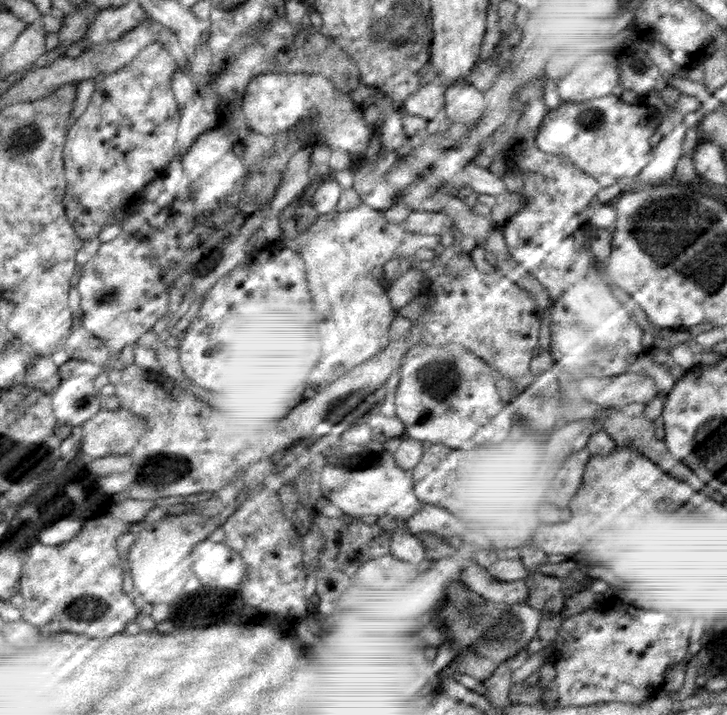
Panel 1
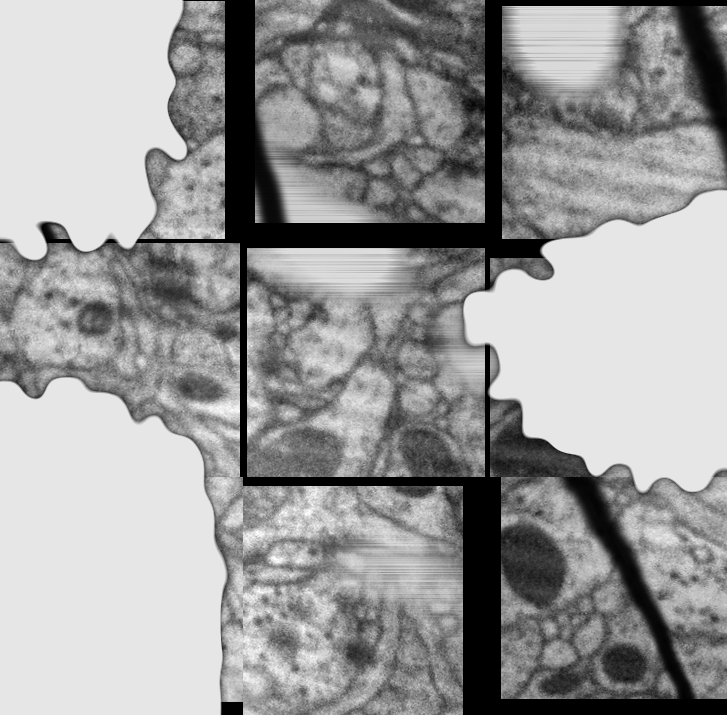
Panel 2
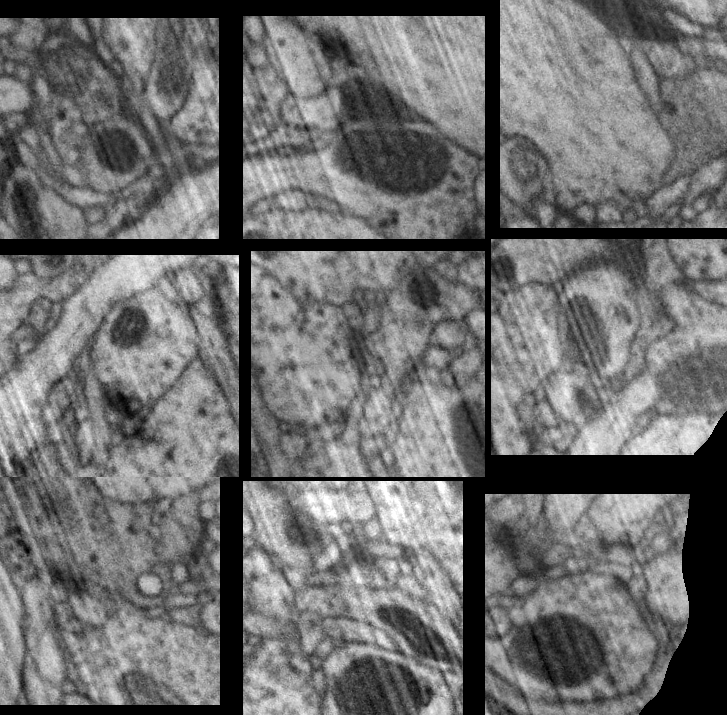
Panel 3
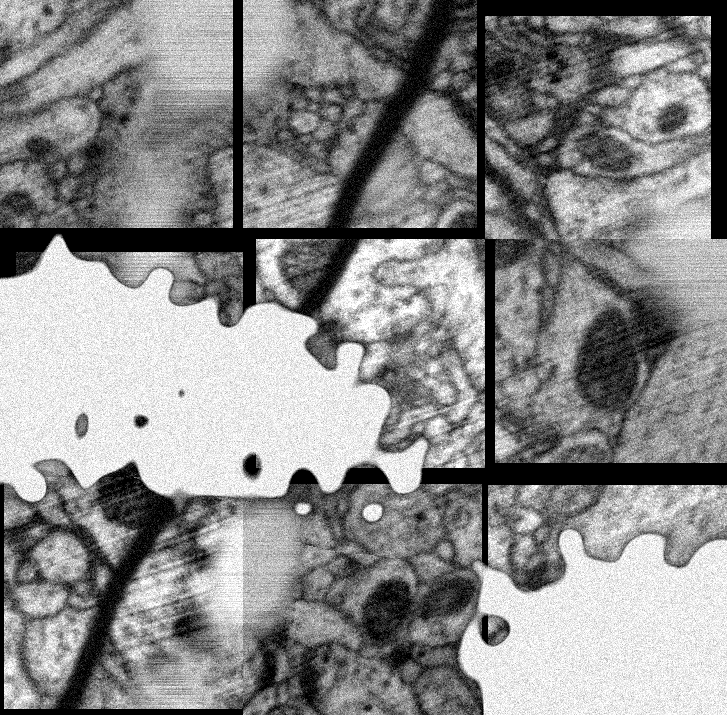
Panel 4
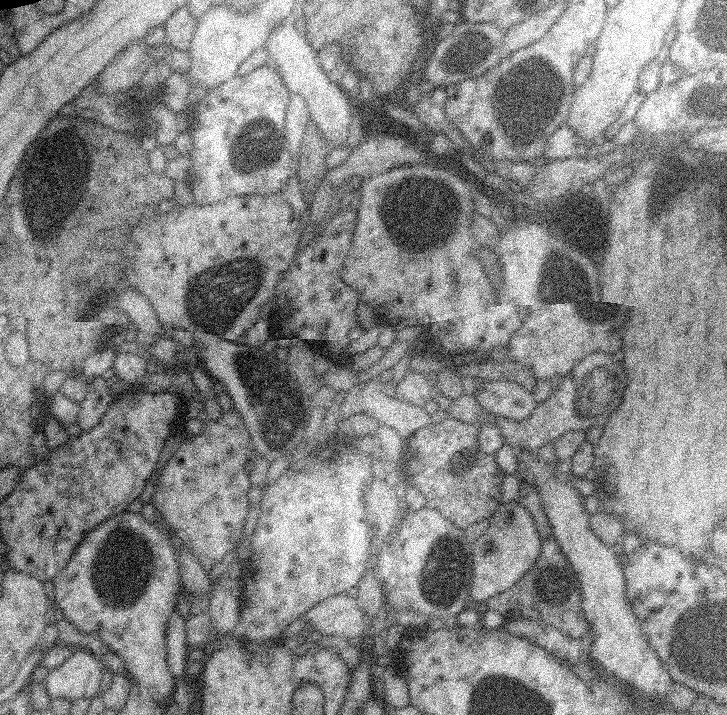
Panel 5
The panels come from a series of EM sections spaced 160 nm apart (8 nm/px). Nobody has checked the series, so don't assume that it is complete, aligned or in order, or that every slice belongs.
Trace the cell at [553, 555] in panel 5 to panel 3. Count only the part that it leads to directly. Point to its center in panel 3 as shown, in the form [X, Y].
[660, 270]

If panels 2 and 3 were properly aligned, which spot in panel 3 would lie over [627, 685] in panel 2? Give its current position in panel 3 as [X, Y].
[430, 272]

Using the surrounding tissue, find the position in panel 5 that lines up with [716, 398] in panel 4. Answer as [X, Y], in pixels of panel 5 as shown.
[665, 265]

